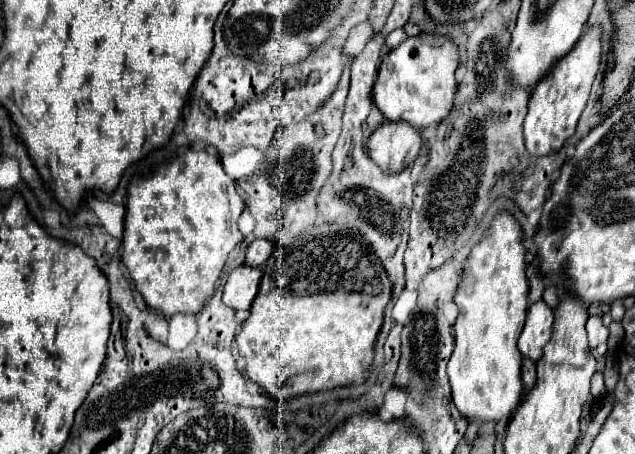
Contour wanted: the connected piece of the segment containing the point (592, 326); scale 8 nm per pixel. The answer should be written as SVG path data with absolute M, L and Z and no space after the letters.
M589 316L587 320L587 336L589 336L589 348L595 350L599 344L605 344L607 342L607 328L601 324L601 316Z

